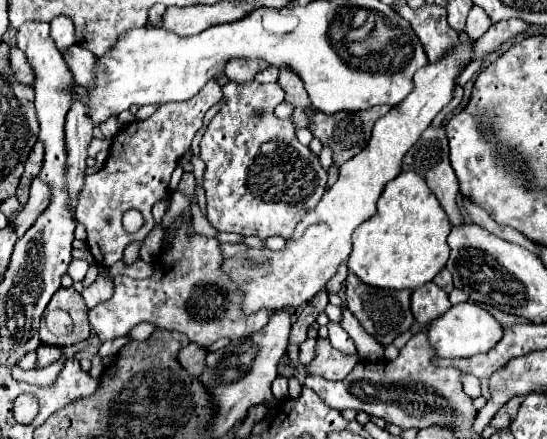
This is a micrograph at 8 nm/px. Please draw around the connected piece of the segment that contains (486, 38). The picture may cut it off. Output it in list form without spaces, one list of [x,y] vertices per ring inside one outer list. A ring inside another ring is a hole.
[[[511,18],[511,20],[503,20],[503,22],[497,22],[497,24],[491,24],[491,28],[483,34],[483,38],[473,42],[471,60],[479,60],[479,58],[495,52],[505,40],[515,38],[525,28],[527,28],[527,24],[523,20],[519,20],[519,18]]]

